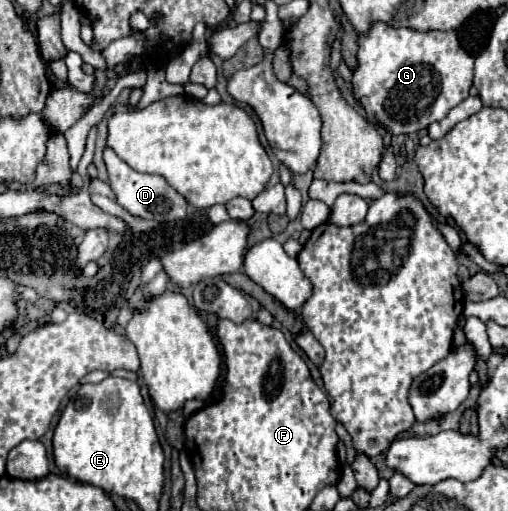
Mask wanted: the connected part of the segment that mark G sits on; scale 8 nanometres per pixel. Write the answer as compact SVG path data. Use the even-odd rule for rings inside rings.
M375 21L365 33L357 33L357 67L353 69L353 97L361 103L369 123L387 129L391 135L409 135L441 121L449 109L469 97L473 81L473 59L461 47L455 31L415 31L409 27L391 27Z

